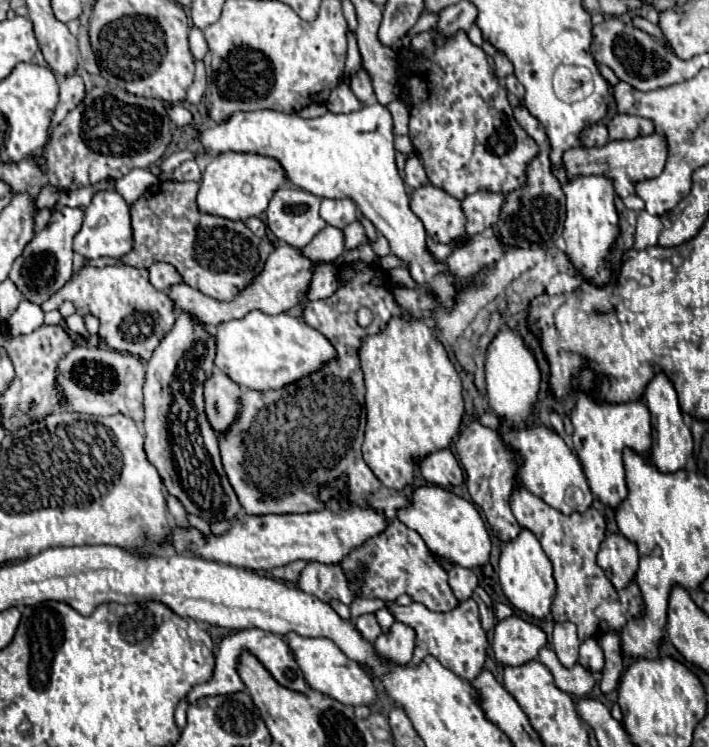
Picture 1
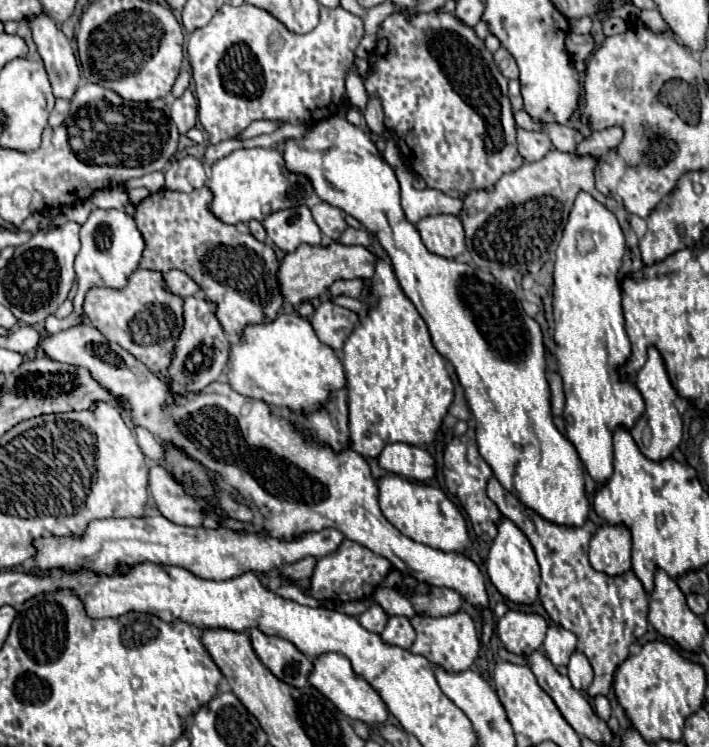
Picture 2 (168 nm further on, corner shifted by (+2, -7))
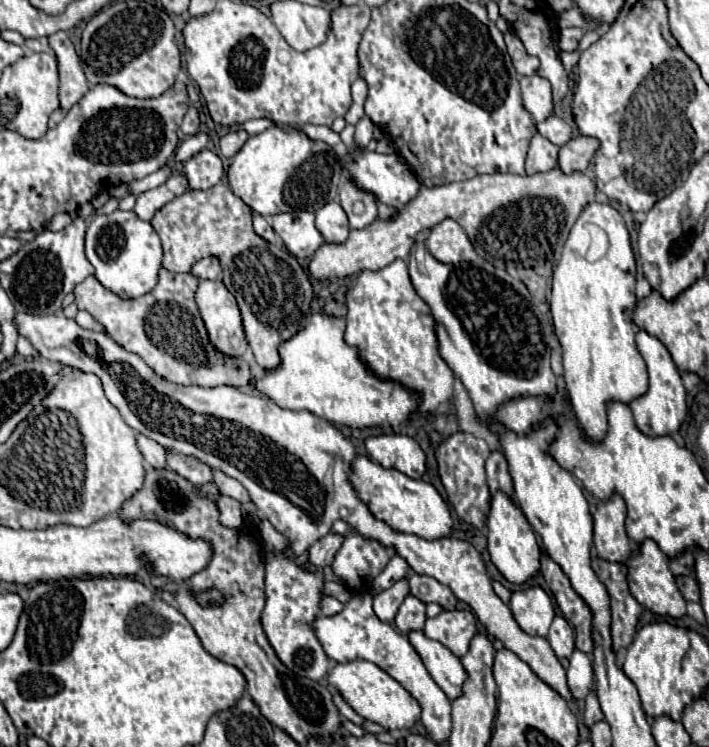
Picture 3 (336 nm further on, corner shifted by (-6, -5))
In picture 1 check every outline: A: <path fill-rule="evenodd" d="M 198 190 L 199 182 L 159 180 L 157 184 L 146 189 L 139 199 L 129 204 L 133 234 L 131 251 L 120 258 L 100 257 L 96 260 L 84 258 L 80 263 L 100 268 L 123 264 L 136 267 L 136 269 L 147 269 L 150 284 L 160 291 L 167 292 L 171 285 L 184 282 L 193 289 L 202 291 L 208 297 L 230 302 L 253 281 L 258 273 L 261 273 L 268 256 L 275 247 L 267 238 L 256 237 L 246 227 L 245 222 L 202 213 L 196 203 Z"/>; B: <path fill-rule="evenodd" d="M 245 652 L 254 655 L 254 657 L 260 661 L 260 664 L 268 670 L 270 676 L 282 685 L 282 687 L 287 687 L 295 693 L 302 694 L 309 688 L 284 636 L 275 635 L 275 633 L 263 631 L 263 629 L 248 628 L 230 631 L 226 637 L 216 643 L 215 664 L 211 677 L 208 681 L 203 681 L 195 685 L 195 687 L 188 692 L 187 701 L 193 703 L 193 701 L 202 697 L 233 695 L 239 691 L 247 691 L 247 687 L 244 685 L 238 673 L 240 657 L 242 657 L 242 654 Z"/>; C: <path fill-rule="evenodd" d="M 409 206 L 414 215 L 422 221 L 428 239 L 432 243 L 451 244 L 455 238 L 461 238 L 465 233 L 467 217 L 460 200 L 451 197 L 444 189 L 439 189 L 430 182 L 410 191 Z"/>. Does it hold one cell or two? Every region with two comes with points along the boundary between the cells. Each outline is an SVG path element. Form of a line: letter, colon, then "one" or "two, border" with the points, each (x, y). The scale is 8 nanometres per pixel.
A: two, border (146, 268), (153, 262), (166, 262), (174, 267), (183, 281)
B: one
C: one

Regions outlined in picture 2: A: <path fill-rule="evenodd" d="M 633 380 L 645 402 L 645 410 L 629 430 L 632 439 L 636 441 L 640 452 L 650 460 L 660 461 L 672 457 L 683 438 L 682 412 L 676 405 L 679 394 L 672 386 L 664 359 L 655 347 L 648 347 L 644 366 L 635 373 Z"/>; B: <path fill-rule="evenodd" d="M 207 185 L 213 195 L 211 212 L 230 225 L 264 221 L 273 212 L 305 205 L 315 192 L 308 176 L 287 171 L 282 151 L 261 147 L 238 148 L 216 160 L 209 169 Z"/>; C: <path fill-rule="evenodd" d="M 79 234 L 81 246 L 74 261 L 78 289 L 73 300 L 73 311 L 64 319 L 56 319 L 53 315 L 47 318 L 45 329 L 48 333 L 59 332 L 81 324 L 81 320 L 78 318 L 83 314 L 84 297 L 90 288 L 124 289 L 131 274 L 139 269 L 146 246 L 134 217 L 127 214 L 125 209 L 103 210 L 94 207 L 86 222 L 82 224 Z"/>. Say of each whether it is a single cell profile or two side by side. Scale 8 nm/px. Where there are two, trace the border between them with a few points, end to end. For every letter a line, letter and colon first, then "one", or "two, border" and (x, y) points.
A: one
B: one
C: one

